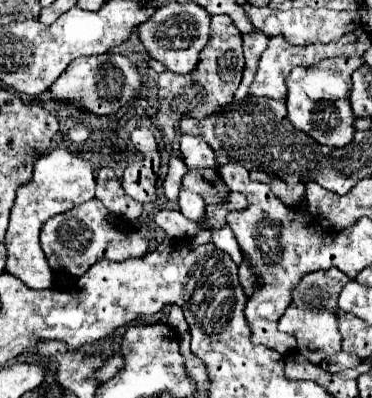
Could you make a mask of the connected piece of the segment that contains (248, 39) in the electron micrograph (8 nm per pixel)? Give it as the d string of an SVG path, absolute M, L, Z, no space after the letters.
M255 31L255 33L249 33L249 35L243 35L243 49L245 49L245 71L243 71L243 79L241 79L241 85L235 93L235 99L243 99L247 97L247 89L255 77L255 69L257 69L257 63L261 59L261 53L267 49L267 43L269 43L269 37L263 35L261 31Z

